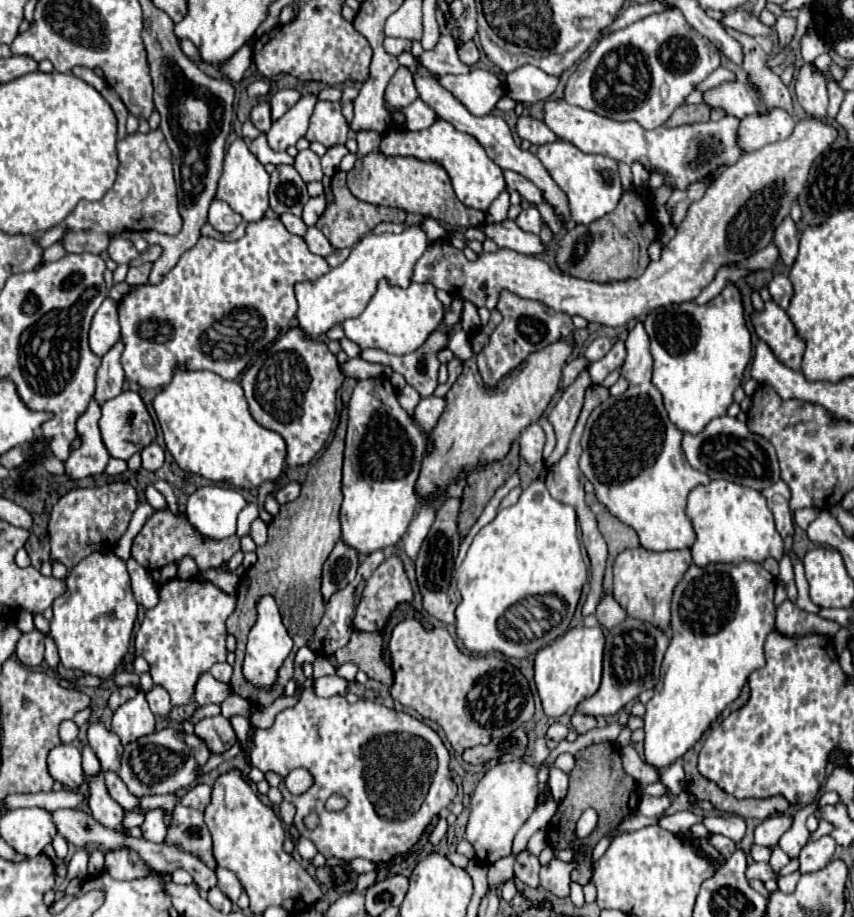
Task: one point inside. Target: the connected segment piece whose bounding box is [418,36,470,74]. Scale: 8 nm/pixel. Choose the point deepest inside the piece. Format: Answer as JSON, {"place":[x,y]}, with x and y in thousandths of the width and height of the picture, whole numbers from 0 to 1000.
{"place":[519,64]}

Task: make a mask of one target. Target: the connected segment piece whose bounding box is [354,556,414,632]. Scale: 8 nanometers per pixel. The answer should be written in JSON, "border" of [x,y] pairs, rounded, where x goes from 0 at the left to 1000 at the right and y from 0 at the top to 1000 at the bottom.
{"border":[[[457,606],[452,609],[440,624],[436,626],[436,630],[429,635],[419,665],[417,665],[417,674],[415,674],[415,685],[424,687],[424,689],[445,689],[457,672],[457,667],[468,659],[468,656],[482,656],[485,648],[482,648],[482,639],[480,632],[475,630],[471,611],[466,606]]]}

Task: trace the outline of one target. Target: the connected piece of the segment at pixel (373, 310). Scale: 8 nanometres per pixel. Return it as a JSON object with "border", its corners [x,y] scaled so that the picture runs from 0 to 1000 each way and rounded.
{"border":[[[445,305],[440,321],[431,329],[429,338],[419,347],[410,347],[400,353],[407,371],[422,379],[445,379],[454,386],[480,386],[518,353],[520,334],[511,325],[511,314],[504,308],[482,308],[478,314],[459,312],[454,305]]]}

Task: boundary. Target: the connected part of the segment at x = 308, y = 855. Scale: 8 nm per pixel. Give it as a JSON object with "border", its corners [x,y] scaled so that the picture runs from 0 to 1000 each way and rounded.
{"border":[[[351,913],[349,915],[349,929],[354,936],[358,938],[365,938],[371,931],[371,926],[368,920],[359,914]]]}

